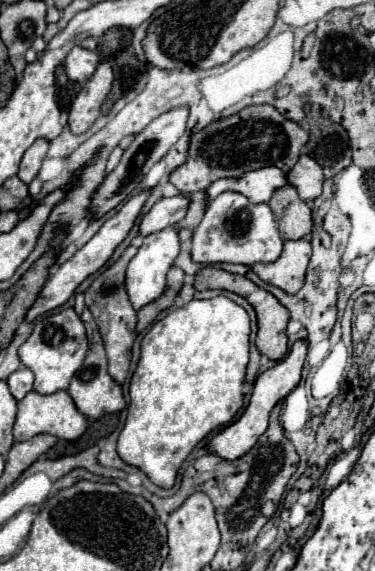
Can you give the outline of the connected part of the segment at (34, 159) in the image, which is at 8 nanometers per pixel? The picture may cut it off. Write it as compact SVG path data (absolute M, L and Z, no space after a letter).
M38 138L38 140L26 150L26 154L24 154L24 158L22 158L22 164L20 164L20 172L18 172L18 176L20 176L22 182L30 184L30 182L36 178L36 174L38 174L38 170L40 170L40 166L42 166L42 160L46 158L48 146L50 146L48 140Z

